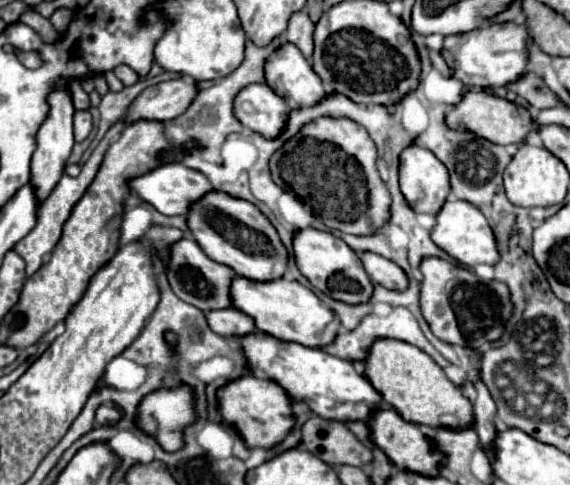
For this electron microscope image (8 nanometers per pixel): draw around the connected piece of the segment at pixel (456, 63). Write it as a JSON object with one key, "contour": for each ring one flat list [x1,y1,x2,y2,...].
{"contour":[[493,23,487,27,479,27,469,33,449,35,443,43,443,57,451,69,455,69,455,77,463,81,467,87,503,87,507,83,517,81,527,71,531,51,531,37,527,33,527,25,517,23]]}

